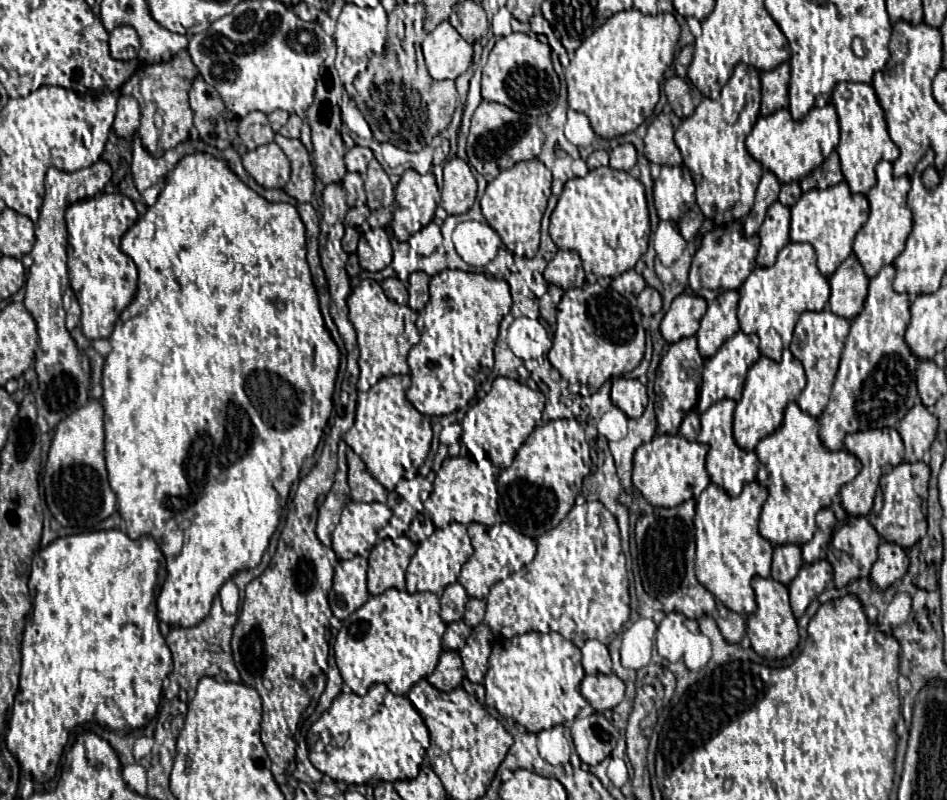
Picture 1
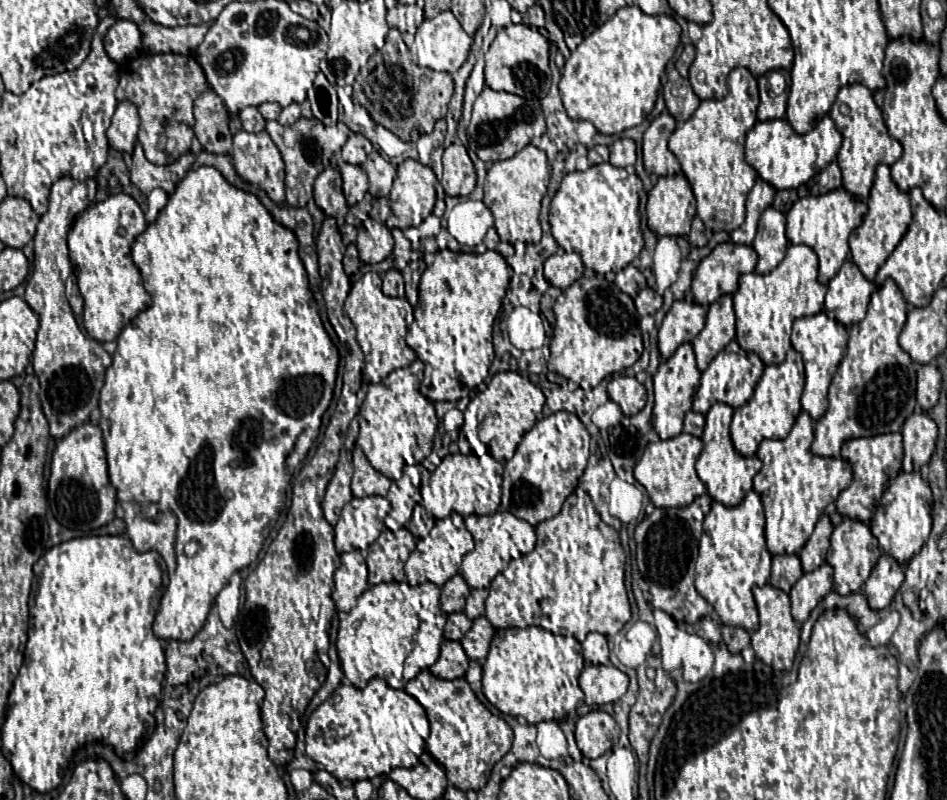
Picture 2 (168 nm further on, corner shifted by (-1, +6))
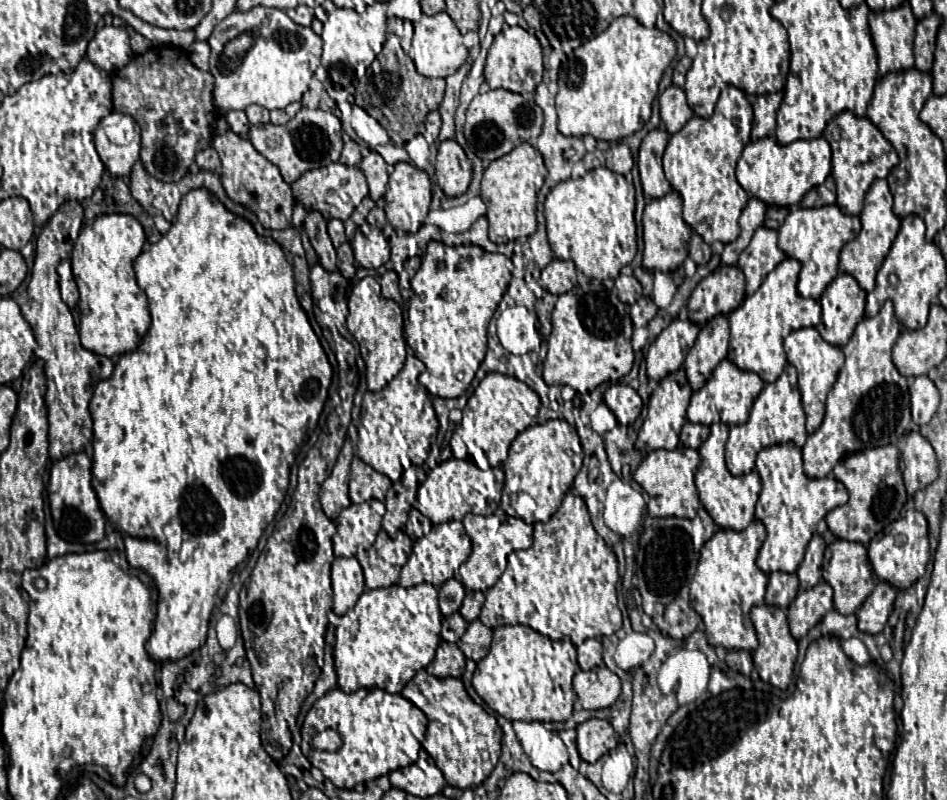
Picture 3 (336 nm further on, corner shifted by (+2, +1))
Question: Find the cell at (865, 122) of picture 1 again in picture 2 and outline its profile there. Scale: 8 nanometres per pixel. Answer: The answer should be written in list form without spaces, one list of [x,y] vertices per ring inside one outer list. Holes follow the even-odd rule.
[[[864,84],[842,86],[836,102],[832,104],[830,116],[842,134],[842,146],[838,152],[838,164],[842,170],[842,184],[858,200],[868,200],[868,194],[870,194],[870,188],[874,182],[876,166],[878,164],[890,166],[896,160],[900,160],[904,154],[902,144],[890,136],[890,132],[884,124],[882,110],[876,106],[872,92]]]

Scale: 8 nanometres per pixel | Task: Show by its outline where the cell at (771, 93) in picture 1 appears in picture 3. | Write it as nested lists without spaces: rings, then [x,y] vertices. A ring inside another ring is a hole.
[[[773,93],[773,95],[759,95],[753,101],[753,111],[755,111],[755,121],[751,129],[751,139],[763,139],[763,137],[775,137],[775,115],[781,105],[783,93]]]

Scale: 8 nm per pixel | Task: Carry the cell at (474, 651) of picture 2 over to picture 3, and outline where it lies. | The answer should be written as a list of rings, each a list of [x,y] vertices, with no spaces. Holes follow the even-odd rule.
[[[475,619],[469,623],[465,635],[457,641],[457,645],[465,653],[467,659],[473,659],[477,663],[489,653],[491,635],[493,635],[493,631],[489,627],[485,627],[479,619]]]

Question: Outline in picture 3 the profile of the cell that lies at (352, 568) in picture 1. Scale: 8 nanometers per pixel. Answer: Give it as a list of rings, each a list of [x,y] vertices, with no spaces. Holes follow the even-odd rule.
[[[337,557],[331,565],[331,585],[333,585],[333,611],[343,615],[351,609],[359,595],[365,591],[363,569],[355,557]]]

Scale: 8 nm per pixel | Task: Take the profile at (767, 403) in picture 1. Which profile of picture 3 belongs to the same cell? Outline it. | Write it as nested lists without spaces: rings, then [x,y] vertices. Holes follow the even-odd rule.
[[[787,365],[775,383],[769,383],[763,387],[763,391],[759,393],[759,397],[753,403],[747,423],[729,427],[729,439],[727,439],[727,447],[725,447],[727,469],[735,477],[751,473],[755,469],[755,455],[763,447],[793,443],[795,447],[801,449],[805,445],[805,439],[807,439],[805,413],[803,413],[803,405],[801,405],[801,393],[797,387],[797,371],[793,365]]]

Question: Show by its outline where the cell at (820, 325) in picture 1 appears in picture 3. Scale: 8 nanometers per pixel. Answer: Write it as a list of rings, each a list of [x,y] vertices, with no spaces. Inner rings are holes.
[[[809,327],[809,329],[797,329],[785,337],[785,353],[787,353],[789,365],[793,365],[799,373],[799,391],[801,391],[801,401],[807,415],[807,433],[813,433],[823,421],[827,393],[833,387],[839,369],[843,367],[843,351],[823,341],[819,331]]]

